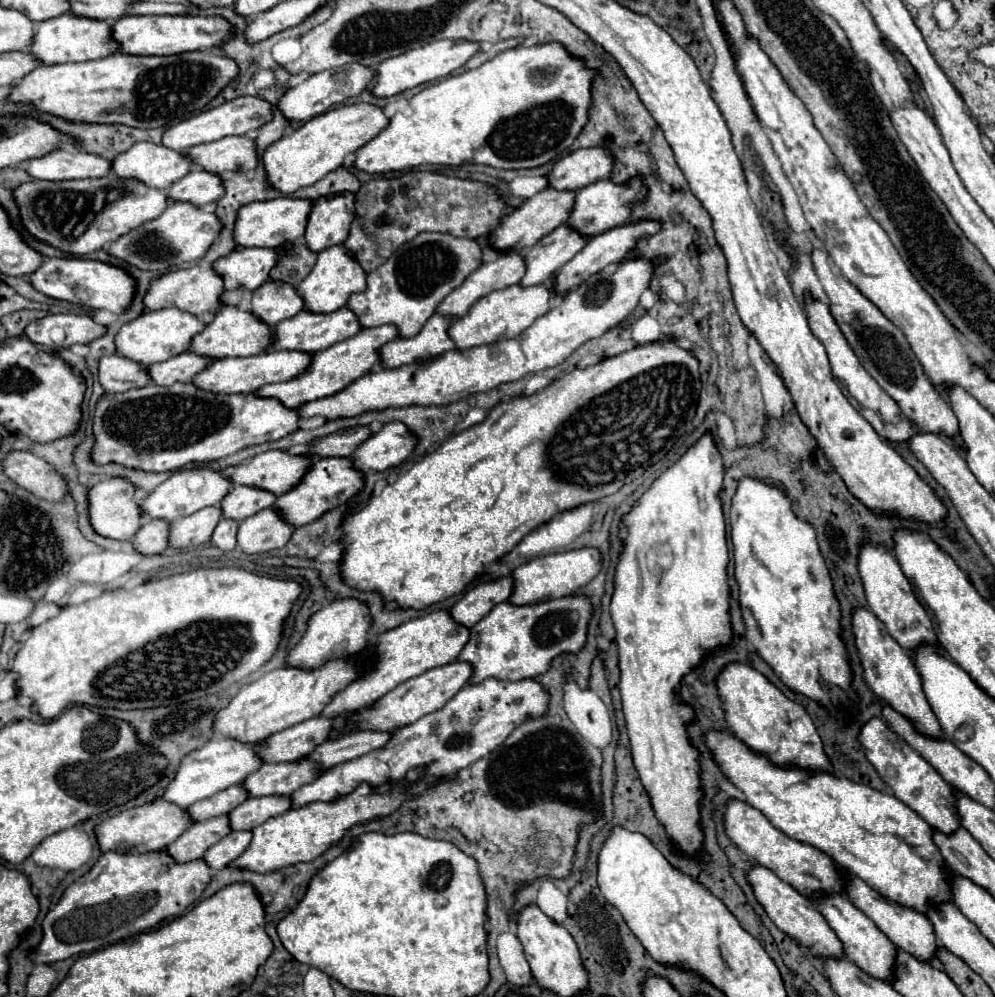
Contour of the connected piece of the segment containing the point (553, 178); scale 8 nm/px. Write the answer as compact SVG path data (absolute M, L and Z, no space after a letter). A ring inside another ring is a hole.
M577 149L553 165L547 173L547 181L549 187L557 191L577 191L583 185L607 179L611 169L613 157L605 149Z

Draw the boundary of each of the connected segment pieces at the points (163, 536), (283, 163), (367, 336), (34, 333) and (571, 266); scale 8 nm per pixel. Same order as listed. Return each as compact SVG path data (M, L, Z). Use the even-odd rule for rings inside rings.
M149 519L141 525L141 529L133 535L131 543L135 547L137 553L141 555L157 555L163 553L167 545L167 533L169 533L169 525L165 521L159 519Z
M369 103L345 105L341 109L331 109L323 115L317 115L265 149L263 167L265 167L267 183L273 189L281 191L283 195L313 185L315 181L323 179L327 173L341 167L345 155L361 149L367 141L371 141L371 137L379 135L387 127L387 123L389 119L385 117L385 113Z
M383 325L383 327L375 327L375 329L361 329L355 337L349 337L347 341L335 343L333 347L329 347L325 351L313 353L309 367L301 375L297 375L289 381L283 381L283 383L263 385L261 389L255 391L255 395L277 399L287 409L299 409L299 405L305 405L309 401L335 395L335 393L343 391L347 385L351 385L355 379L359 379L365 373L369 373L371 369L375 369L379 363L377 349L383 347L385 343L393 341L395 337L397 337L397 329L393 325Z
M59 313L45 315L31 321L25 329L25 337L35 345L45 349L61 349L75 343L91 343L93 339L105 335L105 327L95 323L89 315Z
M641 221L641 223L635 223L635 225L619 225L619 227L615 227L615 229L609 229L607 233L601 233L601 235L591 237L591 239L585 243L585 247L583 247L571 261L567 261L567 263L559 269L559 273L557 273L557 277L555 277L555 287L553 287L555 295L565 295L565 293L569 293L571 289L579 287L583 281L587 281L587 277L591 277L591 275L603 271L609 263L623 261L623 259L635 249L635 243L637 243L639 239L643 239L643 237L647 237L647 235L651 235L651 233L657 233L657 231L659 231L659 223L657 223L657 221Z

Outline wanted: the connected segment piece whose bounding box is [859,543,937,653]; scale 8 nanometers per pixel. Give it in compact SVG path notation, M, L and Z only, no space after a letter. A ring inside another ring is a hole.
M863 543L859 547L859 575L861 575L861 581L863 581L863 589L865 589L865 597L867 597L869 609L885 623L887 631L891 633L891 637L903 649L913 653L921 643L937 645L935 631L933 631L931 619L927 617L927 611L917 601L911 583L903 575L895 555L885 545Z

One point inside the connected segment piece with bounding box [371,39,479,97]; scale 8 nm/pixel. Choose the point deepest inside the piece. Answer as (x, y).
(438, 59)

